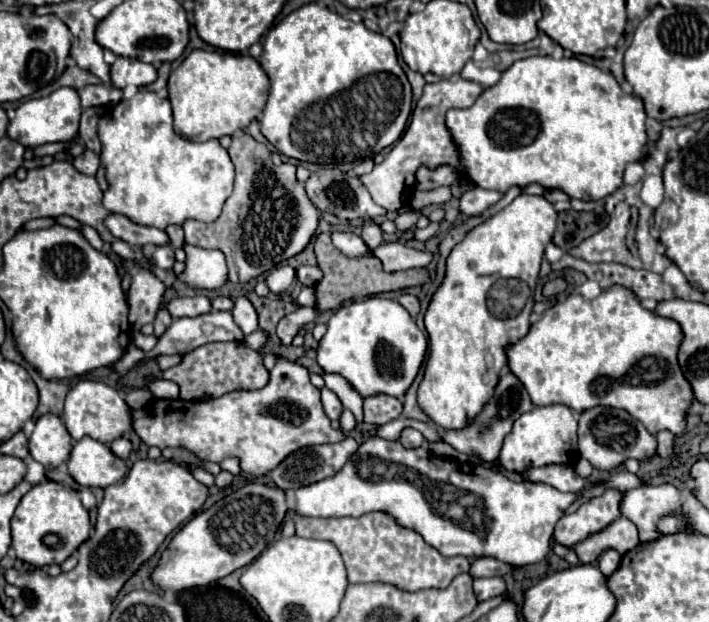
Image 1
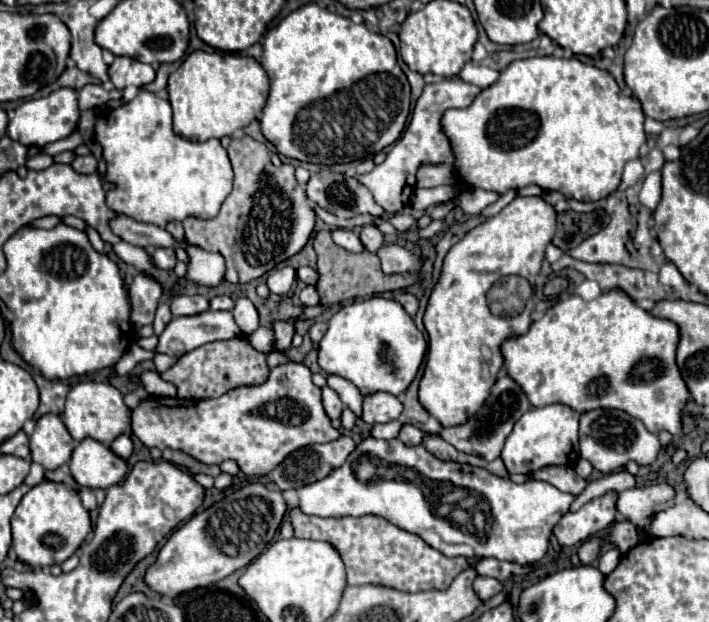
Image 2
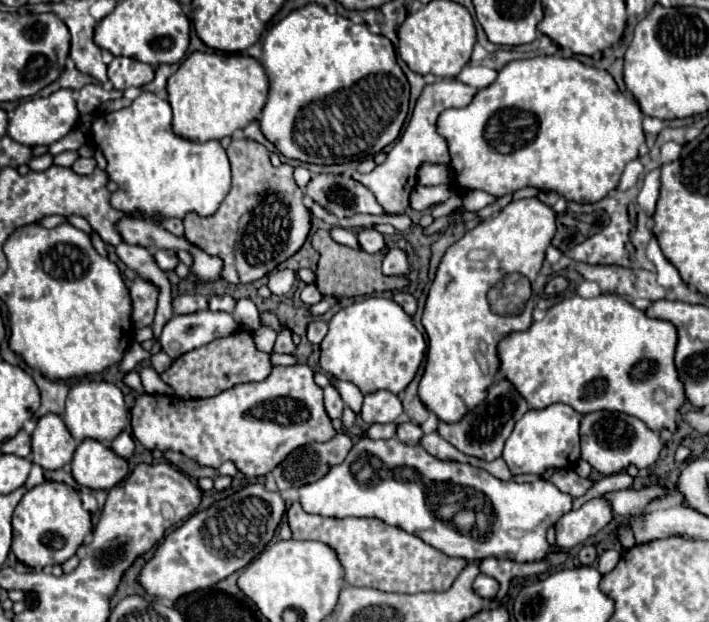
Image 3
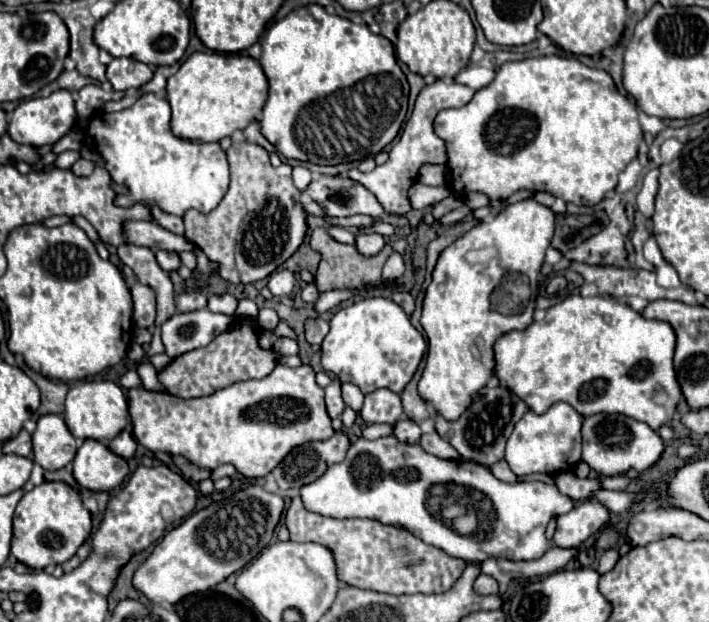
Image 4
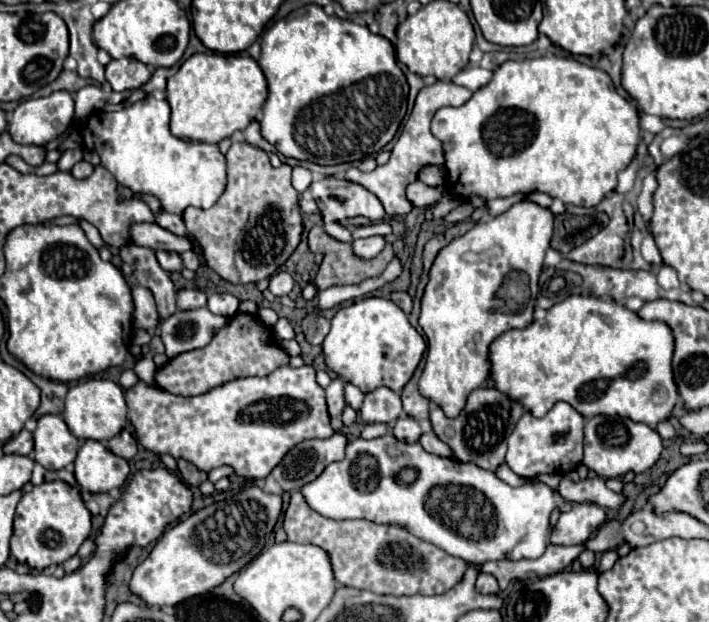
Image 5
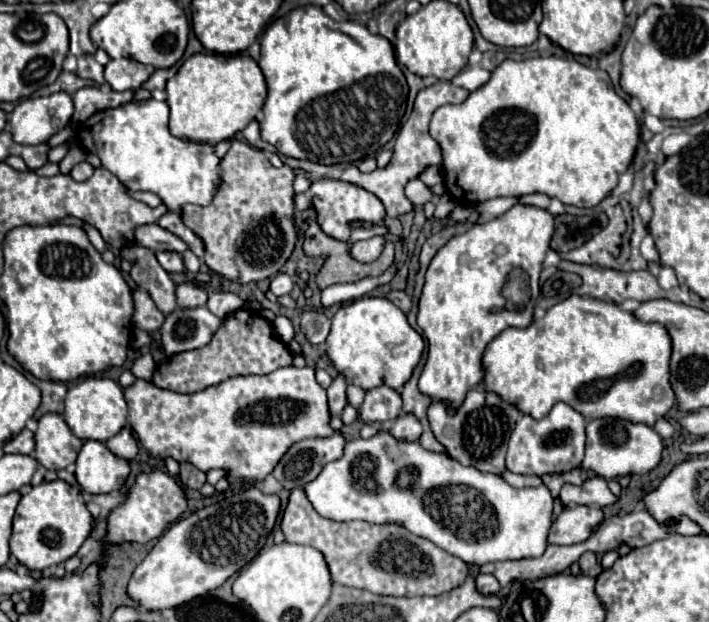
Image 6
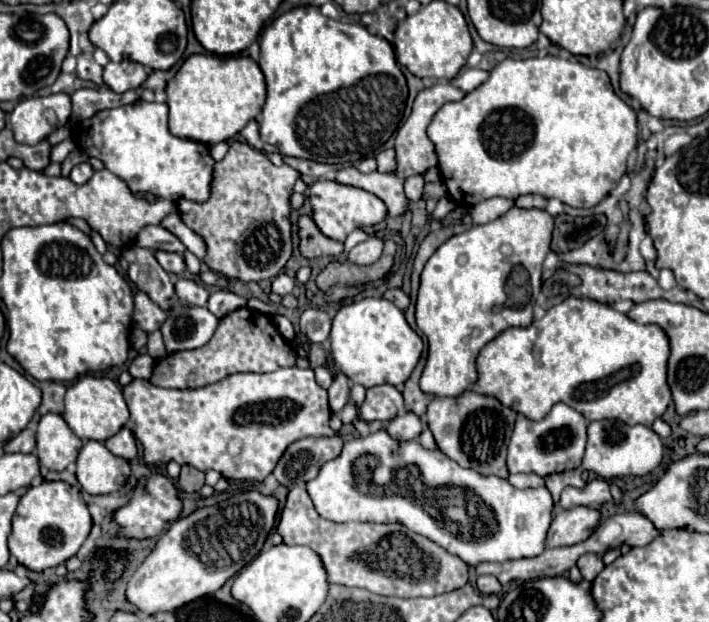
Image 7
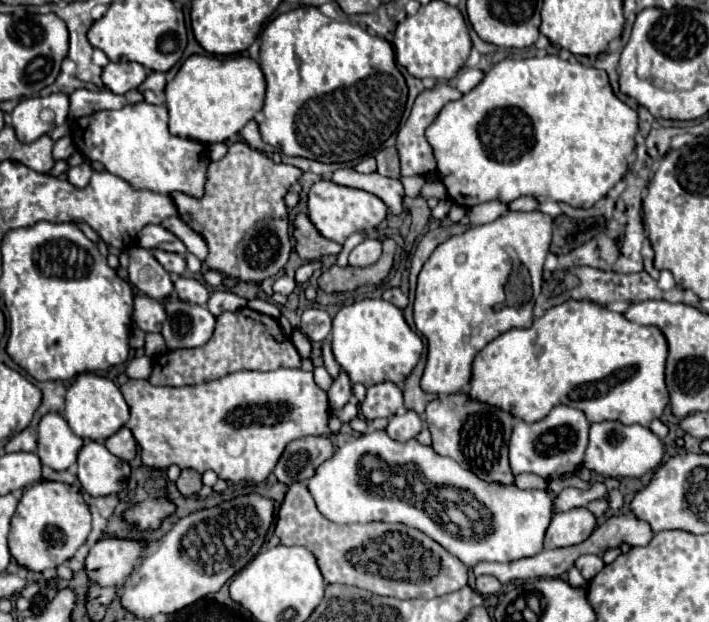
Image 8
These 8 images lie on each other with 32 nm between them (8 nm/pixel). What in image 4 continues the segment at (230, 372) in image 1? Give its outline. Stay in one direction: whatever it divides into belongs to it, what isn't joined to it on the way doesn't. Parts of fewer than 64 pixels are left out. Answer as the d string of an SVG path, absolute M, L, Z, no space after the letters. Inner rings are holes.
M238 318L230 330L218 334L208 346L196 348L194 352L186 352L174 358L162 372L158 372L158 380L166 388L166 392L180 398L194 398L194 396L206 396L208 392L224 388L236 380L264 378L278 366L280 354L274 348L270 350L262 348L258 344L258 338L260 328L256 328L254 322L246 318Z

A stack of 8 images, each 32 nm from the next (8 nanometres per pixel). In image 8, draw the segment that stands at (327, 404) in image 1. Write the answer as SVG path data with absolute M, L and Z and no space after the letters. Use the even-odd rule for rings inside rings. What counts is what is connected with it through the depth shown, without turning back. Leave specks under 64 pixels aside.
M342 372L342 374L338 374L338 378L334 380L334 384L332 384L330 390L328 390L330 408L340 410L350 398L352 398L352 382L350 382L348 374Z

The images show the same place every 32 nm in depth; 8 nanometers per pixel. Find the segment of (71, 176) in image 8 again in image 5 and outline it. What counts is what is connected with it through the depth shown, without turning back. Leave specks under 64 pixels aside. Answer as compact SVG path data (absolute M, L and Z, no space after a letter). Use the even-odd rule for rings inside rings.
M86 160L78 162L78 164L72 168L72 176L74 176L74 178L78 178L78 180L88 178L92 172L94 172L94 166L92 166L90 162L86 162Z

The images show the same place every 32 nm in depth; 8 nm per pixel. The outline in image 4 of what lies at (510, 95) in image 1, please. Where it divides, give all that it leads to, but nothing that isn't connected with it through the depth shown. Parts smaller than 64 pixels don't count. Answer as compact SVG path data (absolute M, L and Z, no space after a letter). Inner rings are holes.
M558 55L540 56L540 58L528 58L528 60L502 64L496 70L494 80L488 86L480 88L466 106L440 110L434 118L434 132L436 132L436 136L440 136L446 142L448 168L450 168L450 176L452 176L452 190L460 198L466 198L472 192L480 192L480 194L486 194L490 200L498 200L498 198L510 198L518 190L540 190L540 192L548 192L556 198L562 198L564 202L572 202L578 206L594 206L610 190L614 190L618 184L618 174L626 168L628 162L632 162L636 158L638 144L642 142L642 128L638 122L638 106L616 90L610 74L604 70L598 70L598 68L584 66L582 62L576 60L575 56L562 57Z

